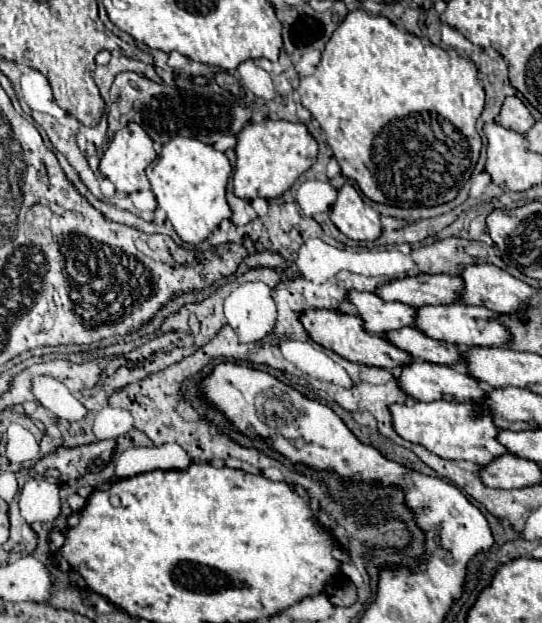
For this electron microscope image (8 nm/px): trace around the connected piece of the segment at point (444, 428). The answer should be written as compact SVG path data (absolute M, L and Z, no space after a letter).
M418 401L408 405L390 405L394 417L394 429L406 441L420 443L428 451L442 459L452 461L472 461L480 467L492 463L496 457L508 453L508 449L498 441L500 429L494 425L492 415L484 413L480 403L450 403L450 401Z

